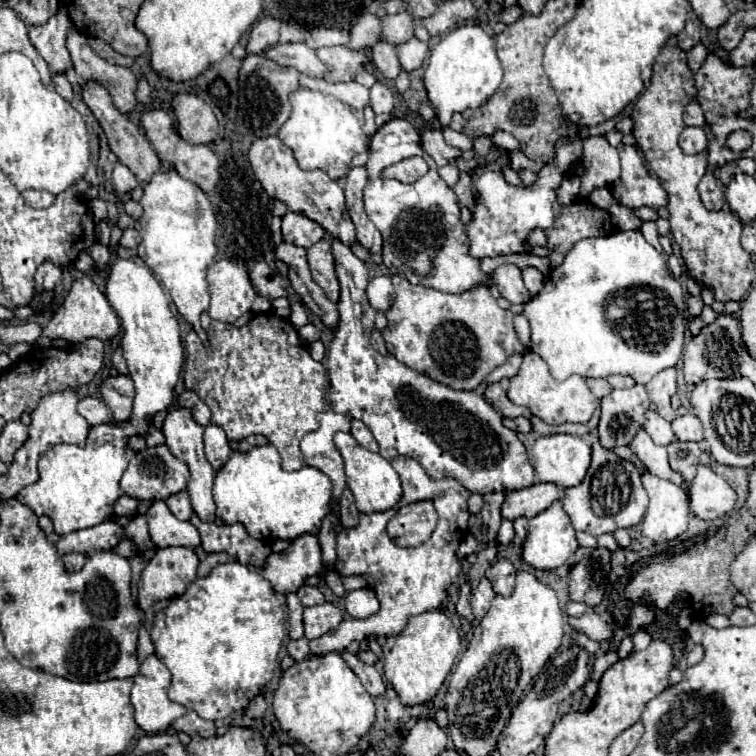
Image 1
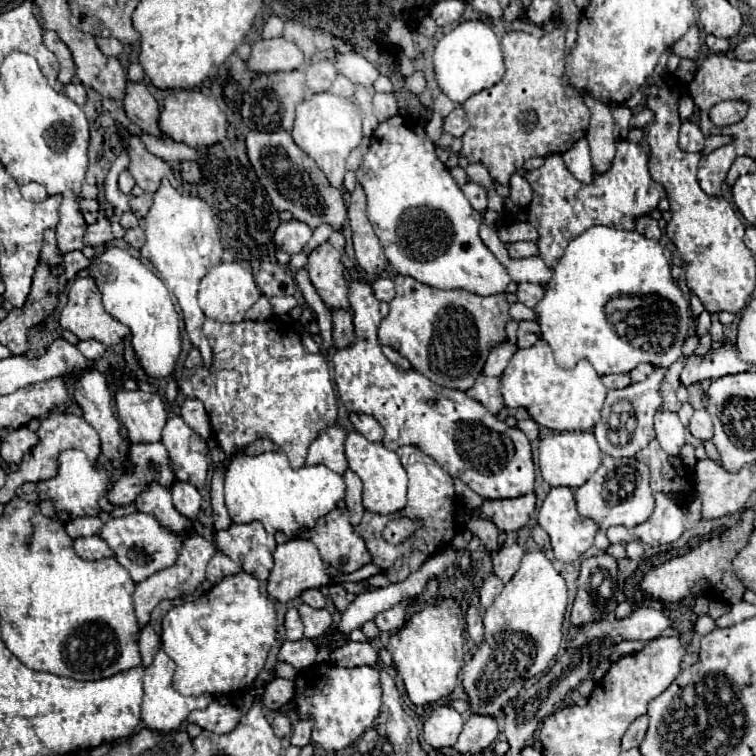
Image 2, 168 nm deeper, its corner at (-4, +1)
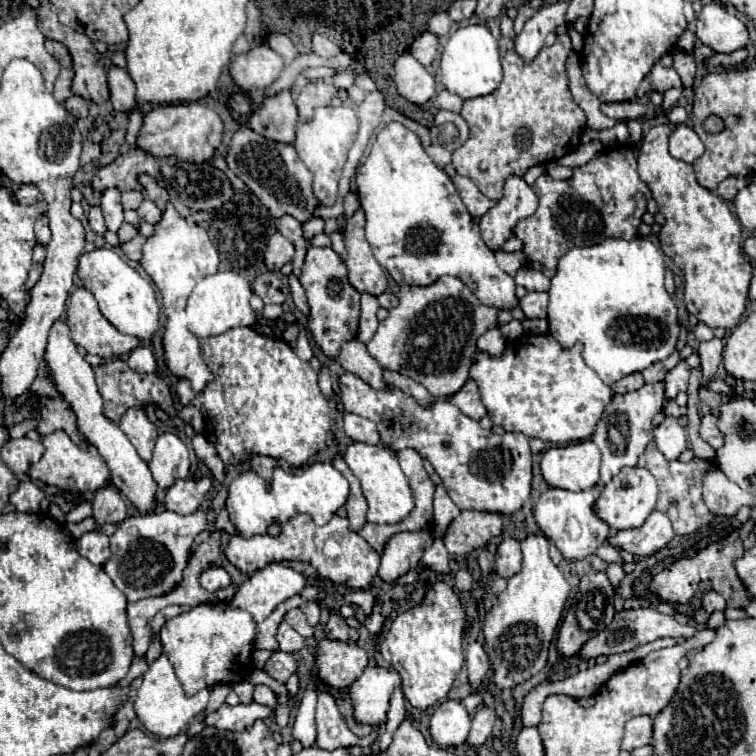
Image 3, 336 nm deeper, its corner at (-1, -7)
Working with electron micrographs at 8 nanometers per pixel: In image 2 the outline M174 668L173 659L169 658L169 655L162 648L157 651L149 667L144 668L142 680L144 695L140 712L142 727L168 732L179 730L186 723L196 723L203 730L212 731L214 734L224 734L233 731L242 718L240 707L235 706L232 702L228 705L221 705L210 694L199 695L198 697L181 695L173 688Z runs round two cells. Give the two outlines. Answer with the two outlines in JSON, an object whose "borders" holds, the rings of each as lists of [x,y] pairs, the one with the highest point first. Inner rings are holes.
{"borders":[[[[162,648],[157,651],[153,662],[144,668],[142,686],[144,695],[141,702],[140,719],[142,727],[161,732],[176,731],[184,727],[188,716],[196,710],[206,709],[215,698],[204,694],[198,697],[185,696],[173,688],[174,662]]],[[[213,700],[206,709],[193,711],[186,719],[186,723],[196,723],[203,730],[212,731],[214,734],[224,734],[233,731],[241,718],[240,707],[232,702],[221,705]]]]}

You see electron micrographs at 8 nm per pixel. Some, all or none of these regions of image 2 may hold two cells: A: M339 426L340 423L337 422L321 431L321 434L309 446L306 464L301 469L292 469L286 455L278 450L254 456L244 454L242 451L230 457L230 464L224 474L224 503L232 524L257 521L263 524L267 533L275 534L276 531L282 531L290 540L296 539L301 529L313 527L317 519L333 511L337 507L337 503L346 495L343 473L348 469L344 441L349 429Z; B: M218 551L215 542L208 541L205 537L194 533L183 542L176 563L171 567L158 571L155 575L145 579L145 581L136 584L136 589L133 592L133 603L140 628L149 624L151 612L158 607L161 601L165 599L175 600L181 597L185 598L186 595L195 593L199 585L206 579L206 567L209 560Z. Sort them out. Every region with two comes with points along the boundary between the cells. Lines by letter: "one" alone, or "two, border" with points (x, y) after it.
A: two, border (305, 464), (324, 464), (342, 475)
B: one

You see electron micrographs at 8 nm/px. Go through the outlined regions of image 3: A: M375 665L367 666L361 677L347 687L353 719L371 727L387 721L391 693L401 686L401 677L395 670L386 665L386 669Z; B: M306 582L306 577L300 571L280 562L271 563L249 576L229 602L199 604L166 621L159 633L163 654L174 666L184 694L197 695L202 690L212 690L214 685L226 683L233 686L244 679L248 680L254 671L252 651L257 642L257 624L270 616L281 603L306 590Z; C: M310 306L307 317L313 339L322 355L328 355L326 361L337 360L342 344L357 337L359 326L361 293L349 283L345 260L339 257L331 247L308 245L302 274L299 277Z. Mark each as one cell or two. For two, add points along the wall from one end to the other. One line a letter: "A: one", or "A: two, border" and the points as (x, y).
A: one
B: two, border (228, 602), (234, 606), (246, 609), (257, 623)
C: one

